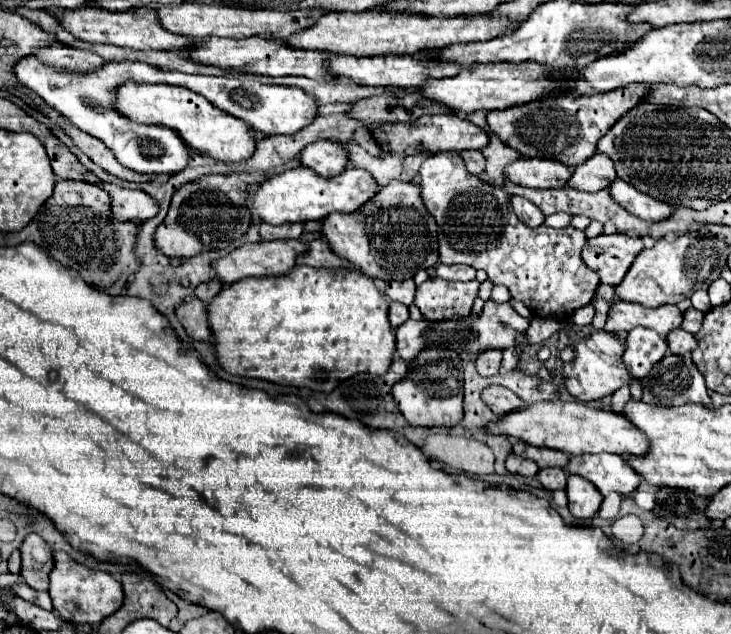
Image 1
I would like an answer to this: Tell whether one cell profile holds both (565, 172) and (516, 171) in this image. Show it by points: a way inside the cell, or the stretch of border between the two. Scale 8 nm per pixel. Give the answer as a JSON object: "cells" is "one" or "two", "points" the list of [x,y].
{"cells":"one","points":[[525,169]]}

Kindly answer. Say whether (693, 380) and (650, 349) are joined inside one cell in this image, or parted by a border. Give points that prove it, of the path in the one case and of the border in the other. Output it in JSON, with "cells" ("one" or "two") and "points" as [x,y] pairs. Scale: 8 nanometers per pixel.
{"cells":"two","points":[[640,380],[645,375],[648,375],[653,365],[661,361],[668,352]]}

